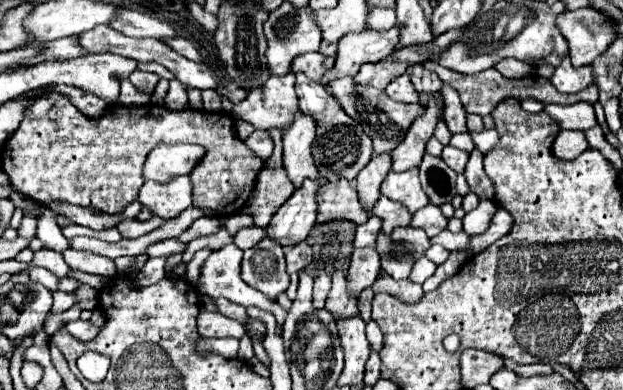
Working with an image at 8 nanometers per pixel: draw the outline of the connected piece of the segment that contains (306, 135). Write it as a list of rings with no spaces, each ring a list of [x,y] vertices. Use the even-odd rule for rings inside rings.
[[[298,112],[294,116],[294,122],[282,130],[282,142],[284,142],[284,168],[288,172],[288,178],[298,188],[302,180],[318,178],[316,164],[312,160],[312,142],[316,138],[316,122],[312,116]]]

